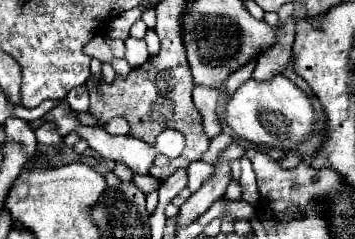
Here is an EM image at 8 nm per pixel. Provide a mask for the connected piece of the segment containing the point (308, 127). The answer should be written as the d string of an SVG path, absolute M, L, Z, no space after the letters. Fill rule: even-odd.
M275 76L271 82L247 80L227 102L225 122L231 126L235 136L251 144L263 144L289 152L293 146L307 142L315 132L315 110L309 96L299 86L285 76Z

